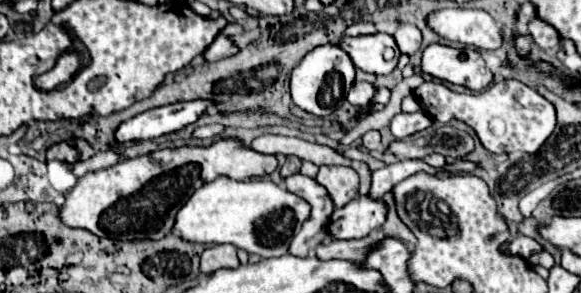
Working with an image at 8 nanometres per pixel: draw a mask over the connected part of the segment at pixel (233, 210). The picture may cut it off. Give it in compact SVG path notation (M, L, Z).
M217 177L211 183L203 183L177 211L173 233L189 243L229 243L265 259L281 257L289 251L289 241L303 225L309 211L311 207L307 201L273 181L235 181L229 177Z

